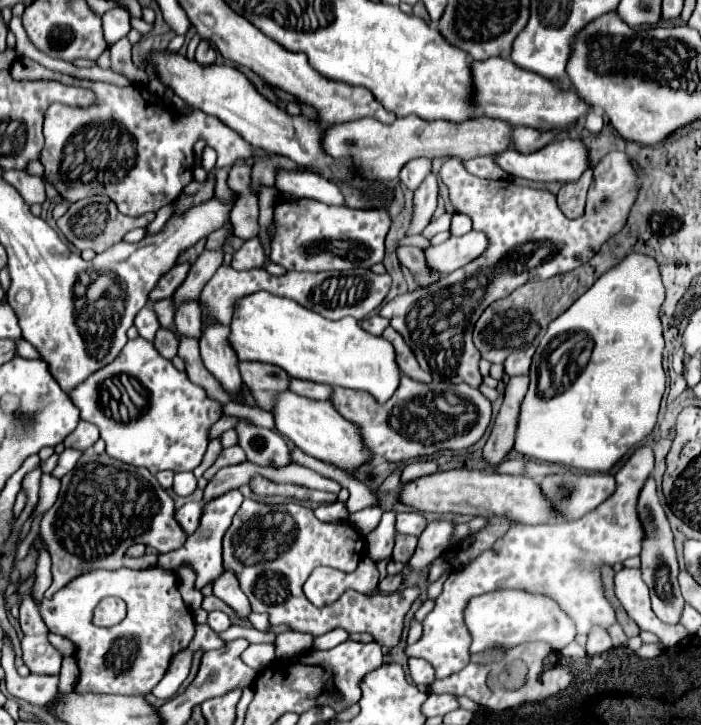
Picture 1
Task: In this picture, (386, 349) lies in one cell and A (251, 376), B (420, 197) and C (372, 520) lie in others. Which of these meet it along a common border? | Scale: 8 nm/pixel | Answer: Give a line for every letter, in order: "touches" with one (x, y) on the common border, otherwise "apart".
A: touches (270, 364)
B: apart
C: apart

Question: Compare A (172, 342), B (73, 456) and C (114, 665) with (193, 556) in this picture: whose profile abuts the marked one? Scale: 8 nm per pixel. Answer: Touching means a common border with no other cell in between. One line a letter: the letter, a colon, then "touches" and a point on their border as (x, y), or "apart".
A: apart
B: apart
C: touches (167, 567)

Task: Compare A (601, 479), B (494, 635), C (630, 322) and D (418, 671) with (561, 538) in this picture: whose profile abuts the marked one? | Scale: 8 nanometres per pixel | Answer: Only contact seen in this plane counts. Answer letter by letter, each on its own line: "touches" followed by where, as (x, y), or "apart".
A: touches (598, 505)
B: touches (483, 594)
C: touches (633, 450)
D: touches (427, 661)

